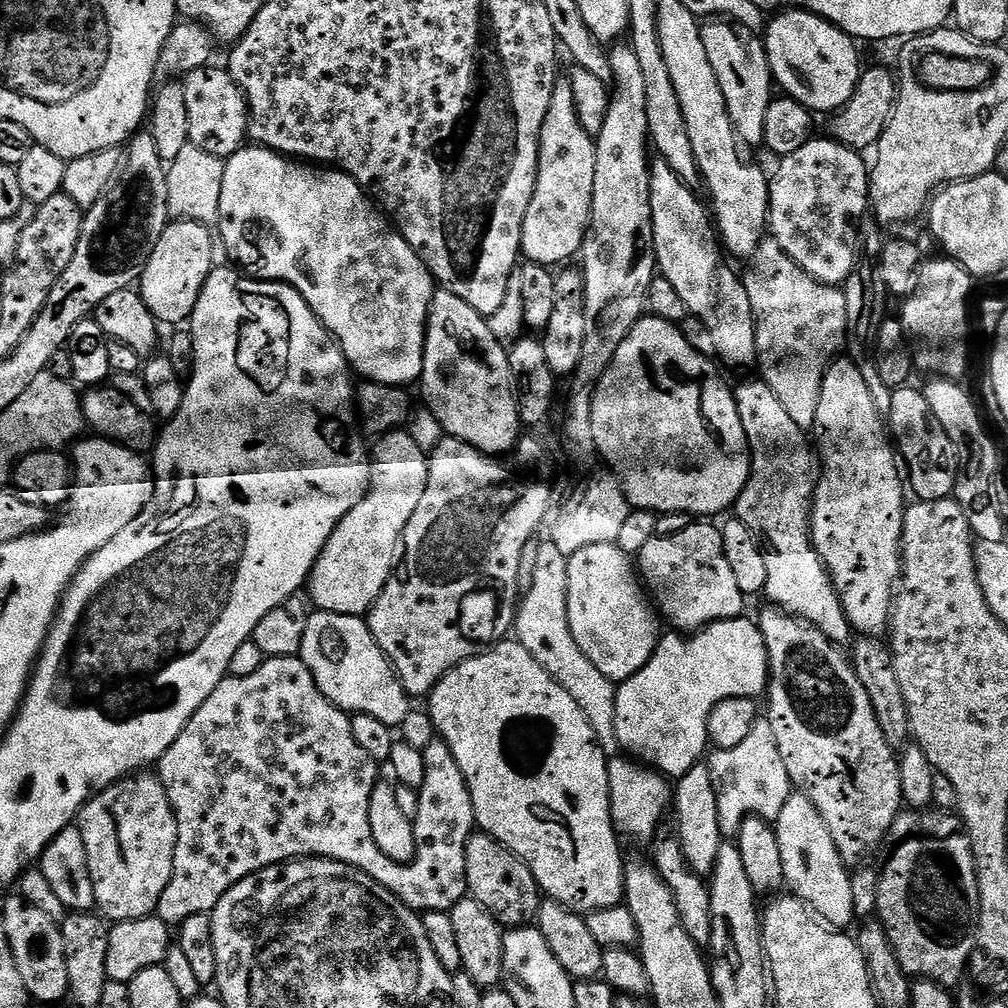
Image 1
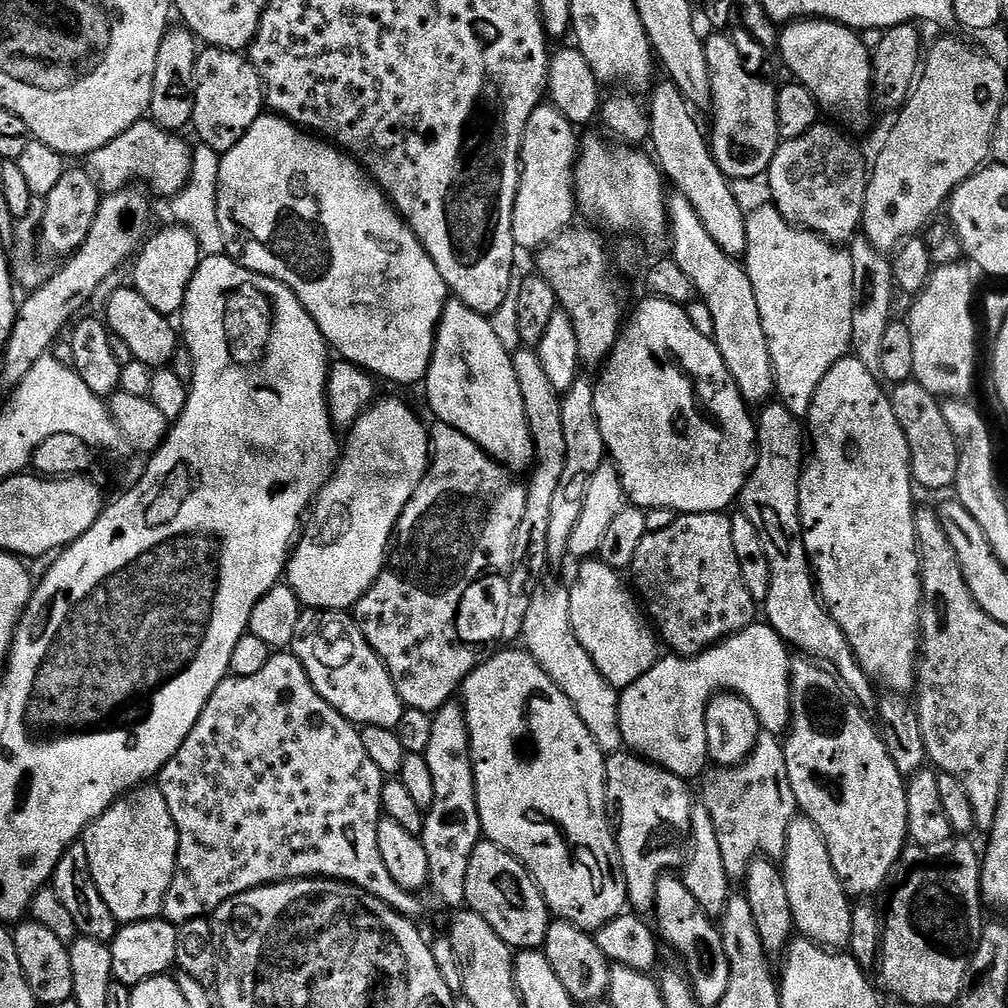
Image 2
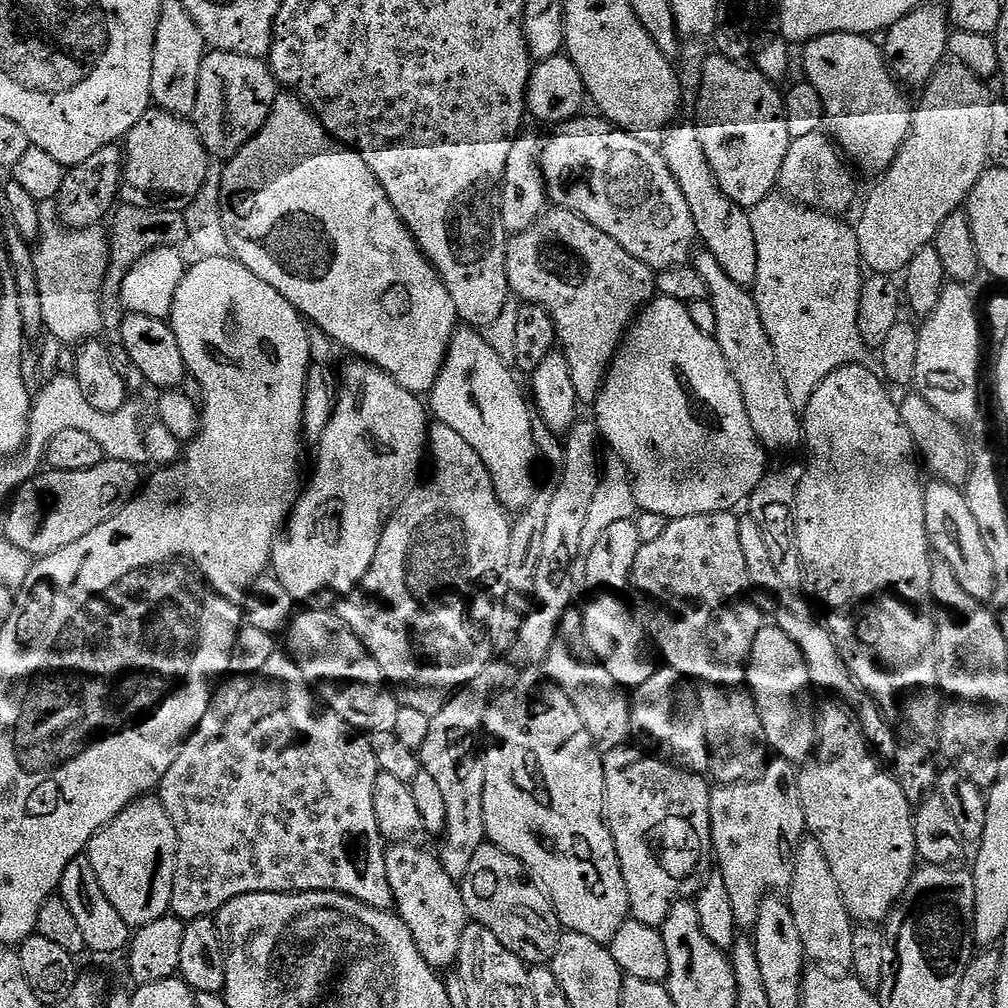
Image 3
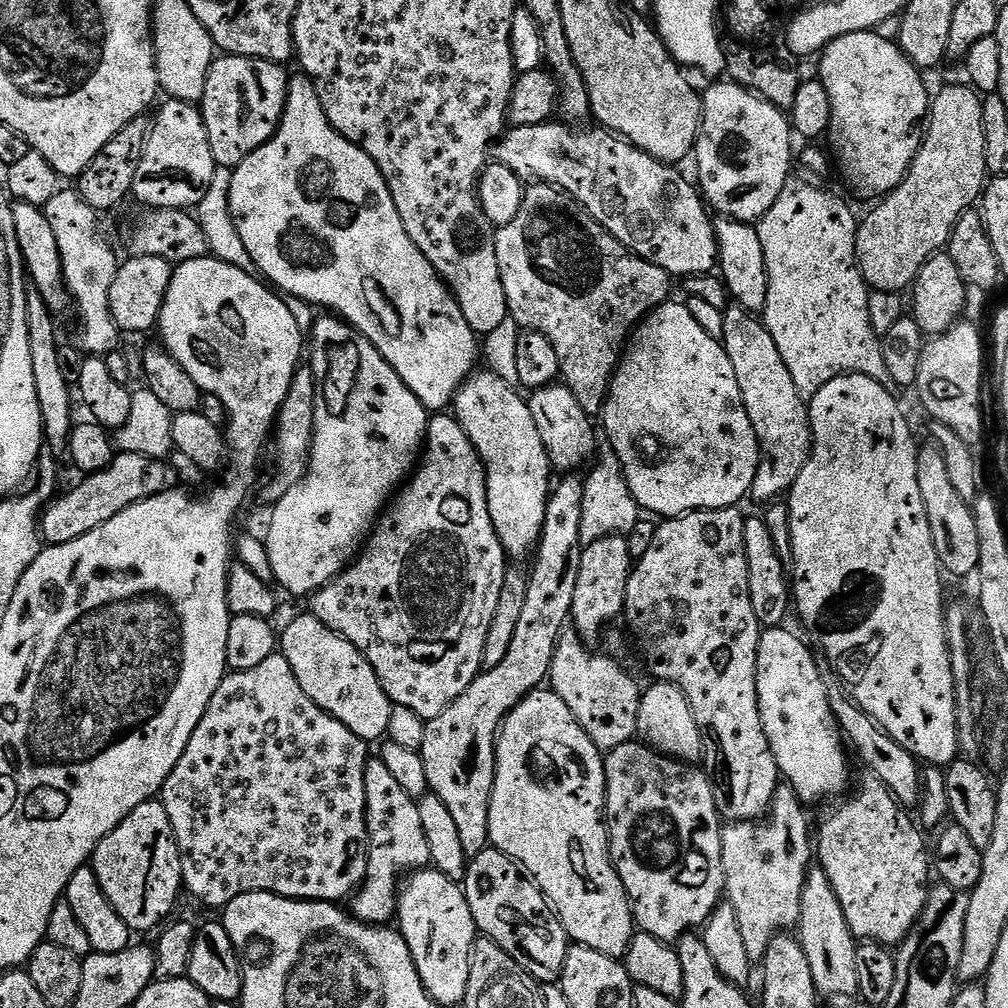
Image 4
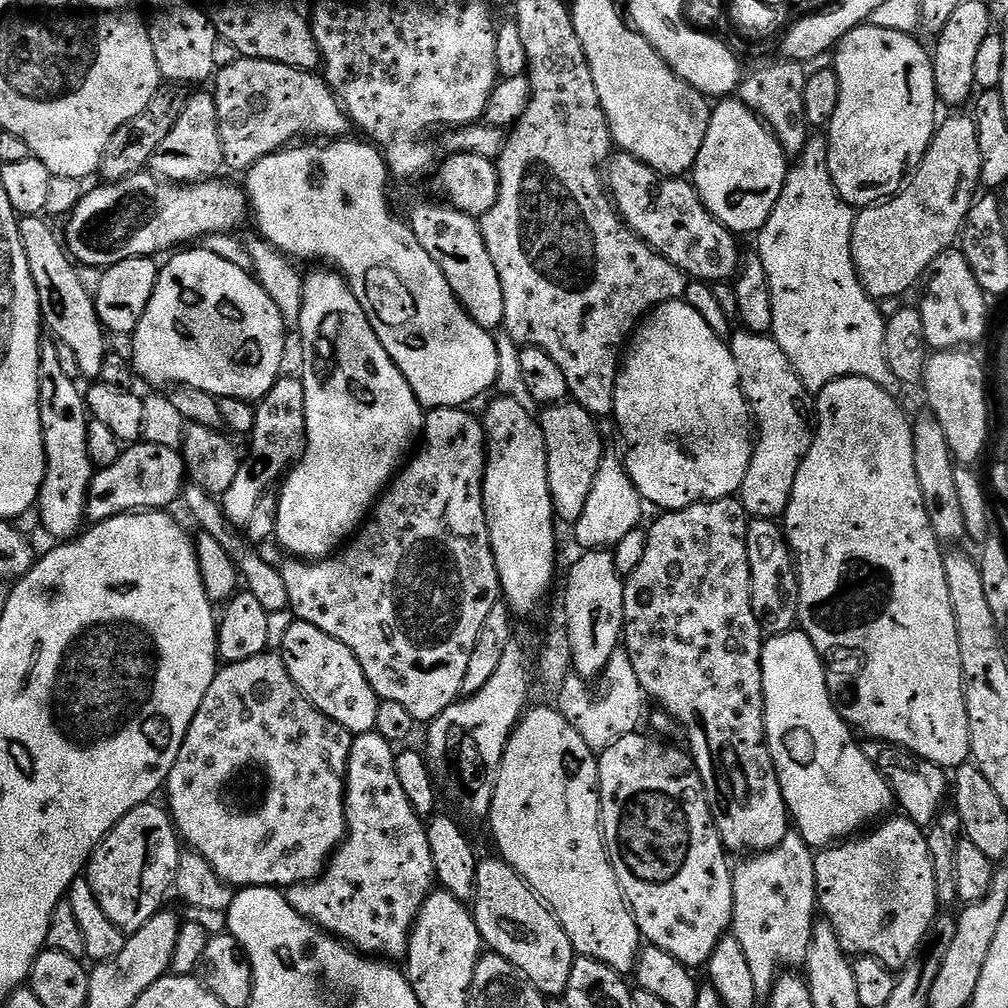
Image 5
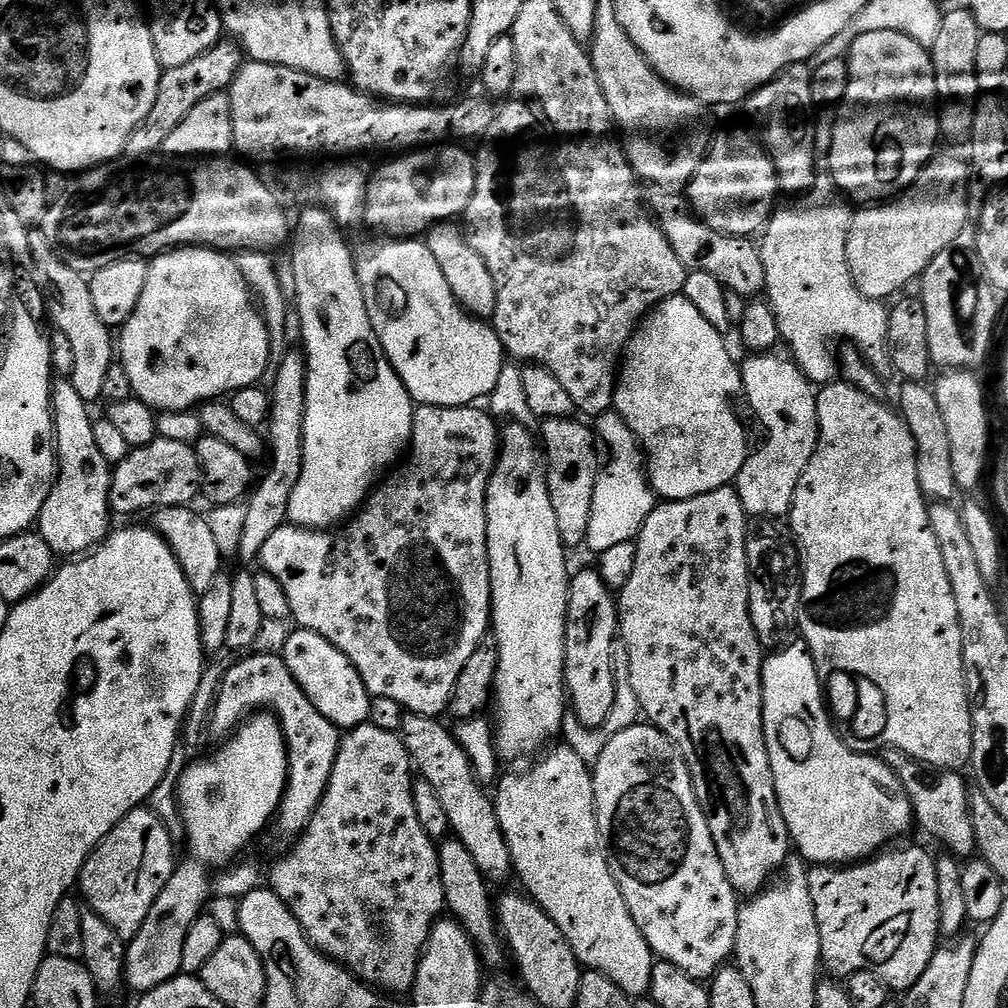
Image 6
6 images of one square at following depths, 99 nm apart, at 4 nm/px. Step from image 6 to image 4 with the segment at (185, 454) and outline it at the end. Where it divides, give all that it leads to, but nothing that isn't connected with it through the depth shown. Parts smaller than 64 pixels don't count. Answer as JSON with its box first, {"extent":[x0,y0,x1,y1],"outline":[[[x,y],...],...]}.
{"extent":[40,452,168,545],"outline":[[[120,452],[101,472],[93,472],[83,477],[77,488],[69,492],[61,491],[59,495],[48,501],[42,509],[40,530],[43,539],[49,545],[74,542],[74,538],[82,538],[82,534],[90,534],[98,526],[110,522],[122,510],[130,505],[142,502],[151,496],[165,491],[168,472],[165,461],[155,460],[146,454]]]}

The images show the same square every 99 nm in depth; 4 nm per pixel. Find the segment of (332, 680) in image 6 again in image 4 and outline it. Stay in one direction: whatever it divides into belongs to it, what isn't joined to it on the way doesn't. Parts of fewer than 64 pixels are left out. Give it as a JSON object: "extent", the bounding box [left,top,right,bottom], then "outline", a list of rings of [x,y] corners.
{"extent":[278,614,392,742],"outline":[[[304,614],[294,617],[285,626],[284,632],[282,628],[278,648],[286,662],[290,662],[290,670],[294,670],[298,686],[306,690],[306,694],[322,711],[338,718],[338,722],[354,730],[354,734],[365,742],[380,742],[387,737],[392,700],[386,690],[382,690],[382,682],[378,682],[378,674],[374,674],[370,662],[366,662],[364,655],[346,642],[346,638],[318,622],[318,618]]]}

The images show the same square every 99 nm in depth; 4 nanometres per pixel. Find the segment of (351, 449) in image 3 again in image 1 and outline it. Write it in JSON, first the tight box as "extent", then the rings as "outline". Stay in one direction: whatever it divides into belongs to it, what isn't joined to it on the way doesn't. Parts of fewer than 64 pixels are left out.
{"extent":[306,430,430,617],"outline":[[[408,430],[385,432],[377,440],[380,441],[370,452],[370,487],[336,523],[308,577],[306,592],[312,595],[311,603],[316,603],[321,612],[359,617],[369,612],[392,576],[404,528],[426,490],[430,456],[420,449],[419,442]]]}

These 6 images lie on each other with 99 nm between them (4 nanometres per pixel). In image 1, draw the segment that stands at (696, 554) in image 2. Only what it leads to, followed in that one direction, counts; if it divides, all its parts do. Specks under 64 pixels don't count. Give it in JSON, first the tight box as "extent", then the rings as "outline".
{"extent":[638,524,746,634],"outline":[[[688,524],[677,532],[657,534],[642,546],[638,554],[638,575],[659,615],[665,621],[673,624],[675,631],[680,634],[695,634],[707,624],[713,624],[719,620],[738,620],[745,615],[744,604],[746,597],[742,590],[738,590],[738,582],[734,579],[734,573],[730,567],[730,561],[726,558],[724,549],[724,533],[719,527],[712,524]]]}

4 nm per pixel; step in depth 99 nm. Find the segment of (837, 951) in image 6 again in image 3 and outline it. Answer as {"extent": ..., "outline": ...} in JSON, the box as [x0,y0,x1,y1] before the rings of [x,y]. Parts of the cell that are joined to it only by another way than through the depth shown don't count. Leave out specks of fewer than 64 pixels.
{"extent":[798,702,918,926],"outline":[[[828,702],[821,712],[815,713],[816,721],[816,746],[814,755],[799,769],[800,781],[798,782],[798,794],[802,798],[802,814],[804,815],[804,826],[807,835],[822,846],[822,854],[826,854],[826,862],[830,862],[830,870],[834,873],[834,882],[838,882],[838,890],[842,894],[842,902],[846,910],[851,914],[853,921],[857,925],[880,926],[891,917],[895,907],[904,898],[904,892],[908,884],[912,881],[912,873],[918,867],[918,857],[916,854],[916,843],[914,842],[914,809],[910,802],[906,802],[906,794],[902,794],[902,786],[896,781],[895,775],[888,772],[883,763],[874,755],[871,748],[868,747],[866,738],[862,734],[860,724],[845,707],[839,703]]]}

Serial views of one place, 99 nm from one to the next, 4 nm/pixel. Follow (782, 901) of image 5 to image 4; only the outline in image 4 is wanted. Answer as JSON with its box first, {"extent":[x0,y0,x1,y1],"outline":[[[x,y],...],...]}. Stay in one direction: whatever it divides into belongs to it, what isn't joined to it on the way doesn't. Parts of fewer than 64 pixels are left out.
{"extent":[720,782,814,962],"outline":[[[784,782],[777,787],[772,806],[763,818],[725,823],[720,833],[724,896],[726,903],[734,906],[746,954],[754,962],[762,960],[775,936],[795,929],[800,922],[802,886],[814,860],[814,840],[808,837],[804,811],[804,801]]]}

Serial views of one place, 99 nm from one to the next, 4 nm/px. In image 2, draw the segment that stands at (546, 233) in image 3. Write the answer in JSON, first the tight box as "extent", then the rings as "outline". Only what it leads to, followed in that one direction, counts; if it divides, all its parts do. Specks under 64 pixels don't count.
{"extent":[536,227,626,365],"outline":[[[577,227],[557,236],[539,249],[536,256],[538,275],[546,278],[556,295],[557,305],[568,313],[578,334],[578,354],[585,365],[603,365],[620,336],[626,320],[624,300],[620,297],[620,284],[608,276],[610,252],[592,232]]]}

